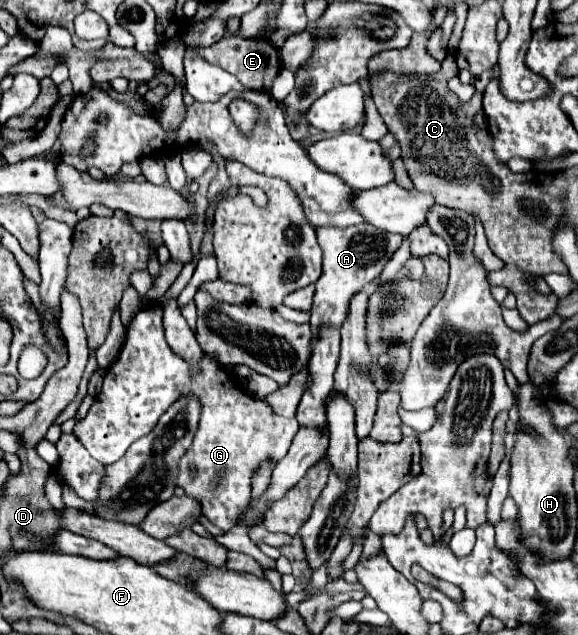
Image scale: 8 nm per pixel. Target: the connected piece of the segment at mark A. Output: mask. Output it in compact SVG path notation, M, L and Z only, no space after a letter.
M353 225L353 227L319 227L317 241L323 249L323 275L315 283L317 291L311 307L311 327L317 333L321 323L329 323L333 327L341 327L347 317L347 303L355 291L367 287L391 259L391 255L399 249L403 237L387 235L387 231L379 231L373 225Z

